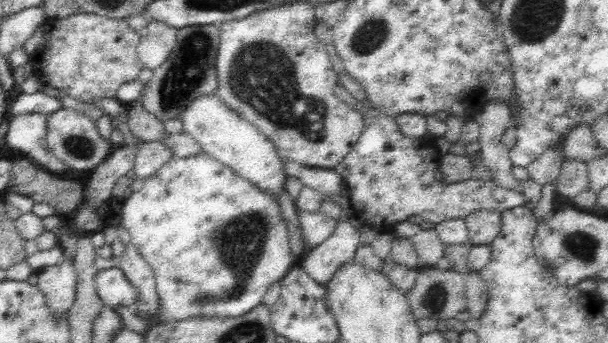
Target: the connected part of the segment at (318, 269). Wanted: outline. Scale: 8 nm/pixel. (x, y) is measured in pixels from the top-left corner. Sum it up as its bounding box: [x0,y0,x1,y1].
[298,214,361,285]

